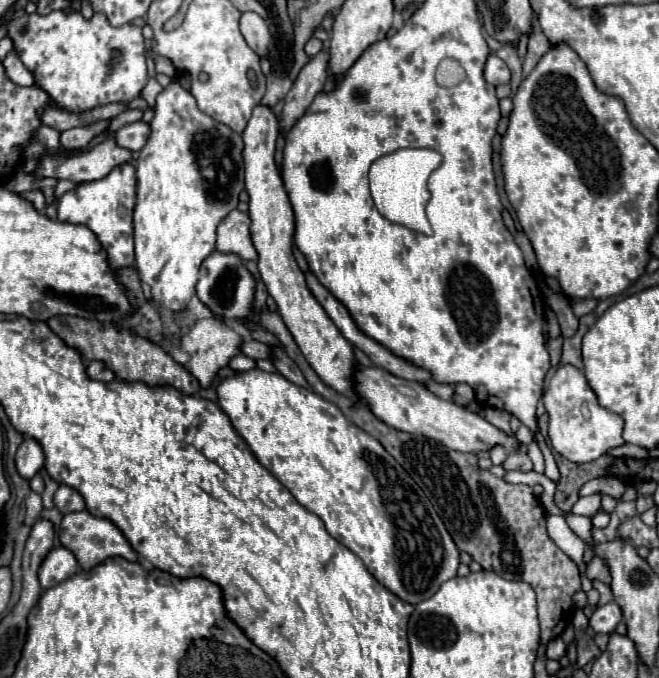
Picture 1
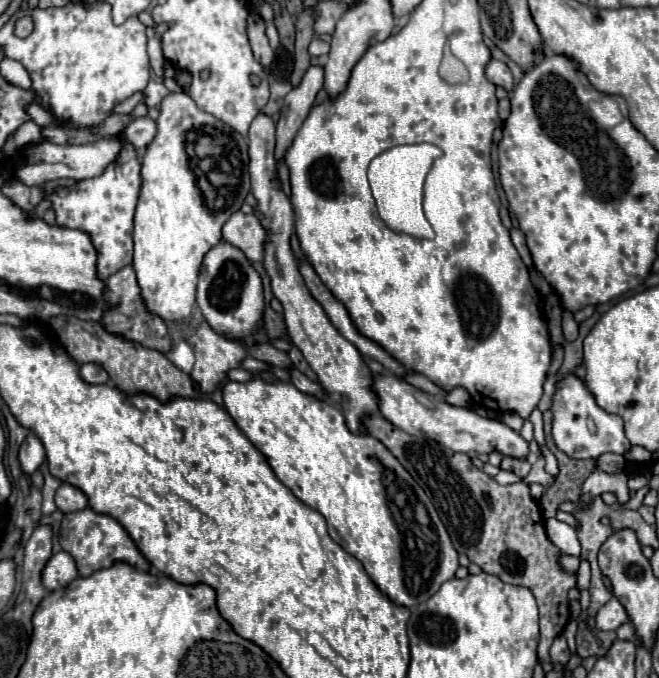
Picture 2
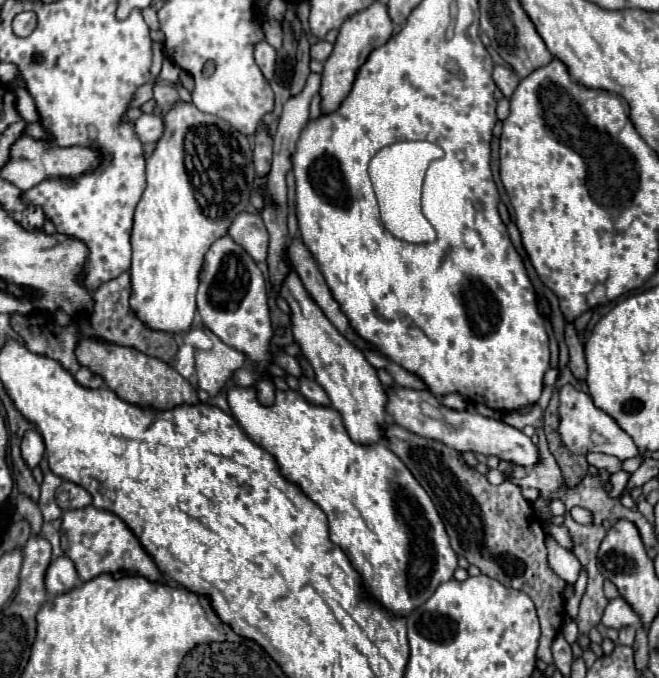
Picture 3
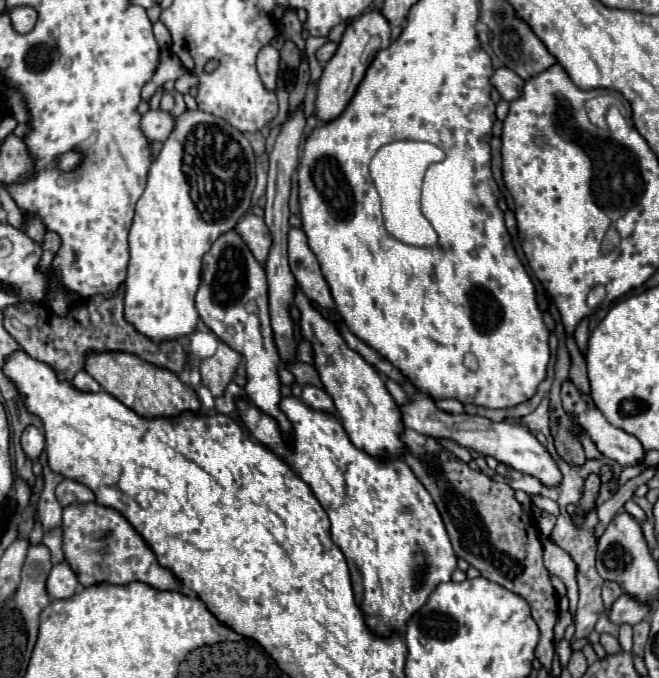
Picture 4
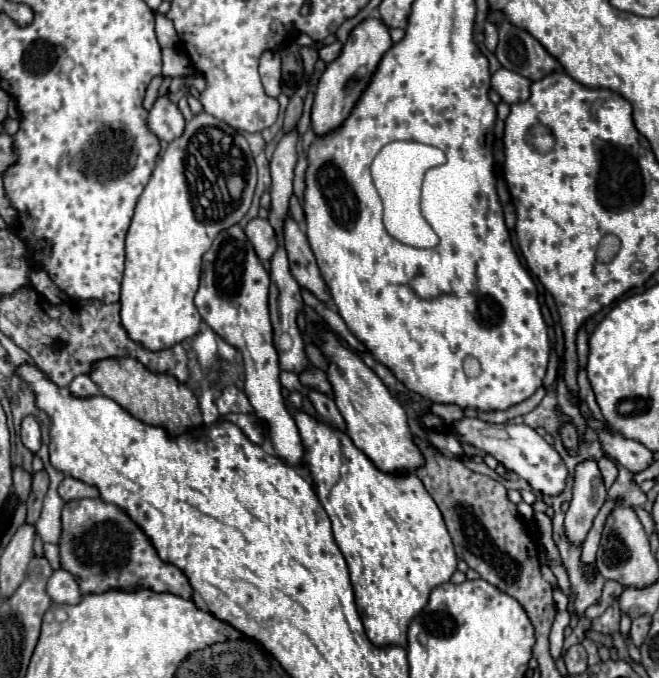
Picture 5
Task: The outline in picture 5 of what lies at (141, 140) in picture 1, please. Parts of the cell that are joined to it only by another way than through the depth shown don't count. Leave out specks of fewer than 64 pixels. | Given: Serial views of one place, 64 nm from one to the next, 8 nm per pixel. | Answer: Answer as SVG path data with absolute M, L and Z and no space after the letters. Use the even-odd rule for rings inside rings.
M164 94L154 102L154 108L150 110L148 126L160 140L172 142L184 134L186 120L184 120L180 108L168 98L168 94Z

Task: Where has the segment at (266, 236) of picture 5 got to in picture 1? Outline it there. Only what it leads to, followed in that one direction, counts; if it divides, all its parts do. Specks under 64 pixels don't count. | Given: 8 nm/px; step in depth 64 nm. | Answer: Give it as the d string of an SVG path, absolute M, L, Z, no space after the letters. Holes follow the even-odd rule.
M232 210L218 226L216 248L220 252L236 252L242 260L258 260L258 252L250 236L250 216L240 210Z

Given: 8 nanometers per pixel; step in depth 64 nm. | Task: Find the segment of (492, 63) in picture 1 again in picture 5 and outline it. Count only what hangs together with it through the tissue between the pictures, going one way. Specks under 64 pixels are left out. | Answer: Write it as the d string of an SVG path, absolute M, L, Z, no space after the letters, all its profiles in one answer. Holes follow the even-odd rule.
M500 68L494 76L492 76L492 88L500 94L500 98L506 102L506 104L516 104L516 102L524 102L528 100L530 96L530 80L512 72L512 70L506 70L506 68Z

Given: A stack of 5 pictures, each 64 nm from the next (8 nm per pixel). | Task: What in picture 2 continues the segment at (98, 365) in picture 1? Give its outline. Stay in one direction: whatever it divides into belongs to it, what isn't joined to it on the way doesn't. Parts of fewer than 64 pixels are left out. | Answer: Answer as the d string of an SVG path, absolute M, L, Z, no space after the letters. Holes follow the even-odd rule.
M80 364L78 366L78 374L88 384L108 384L110 382L108 374L96 364Z

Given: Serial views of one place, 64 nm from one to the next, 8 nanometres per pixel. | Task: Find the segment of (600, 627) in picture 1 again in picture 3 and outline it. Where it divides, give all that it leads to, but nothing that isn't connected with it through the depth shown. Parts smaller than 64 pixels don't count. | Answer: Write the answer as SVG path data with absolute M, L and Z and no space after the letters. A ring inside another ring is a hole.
M618 596L614 600L608 602L606 610L604 610L604 616L602 616L602 624L604 626L610 626L610 628L622 628L622 626L640 626L640 618L638 614L630 608L630 604Z

